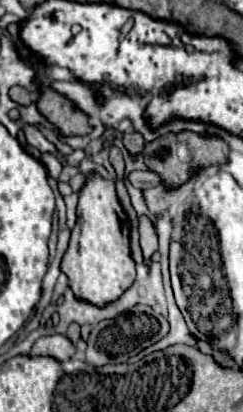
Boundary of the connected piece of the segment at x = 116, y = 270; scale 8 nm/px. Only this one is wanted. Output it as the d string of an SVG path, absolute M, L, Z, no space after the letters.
M87 174L79 190L77 222L71 230L69 248L61 258L61 270L69 276L69 286L77 298L105 306L133 284L135 262L129 250L129 226L125 216L115 194L115 184L99 174Z

